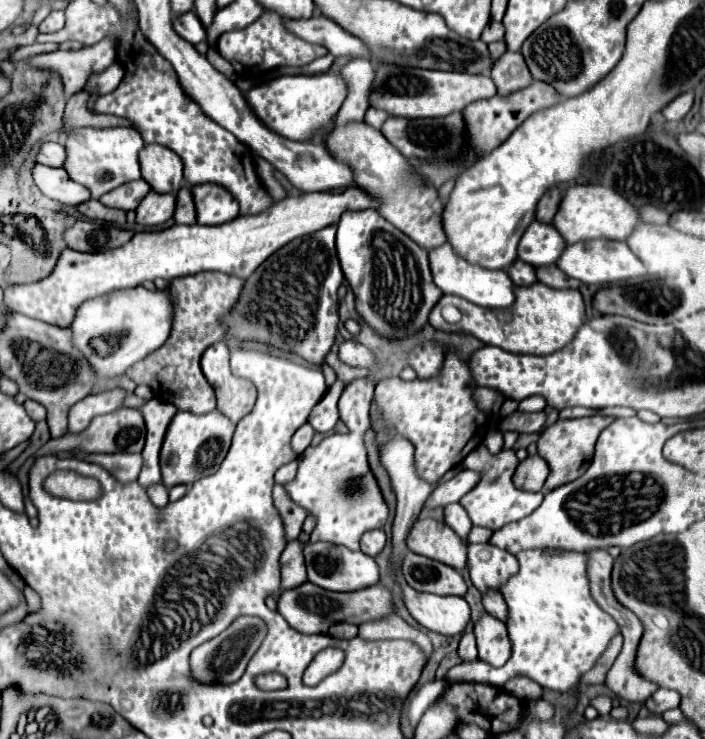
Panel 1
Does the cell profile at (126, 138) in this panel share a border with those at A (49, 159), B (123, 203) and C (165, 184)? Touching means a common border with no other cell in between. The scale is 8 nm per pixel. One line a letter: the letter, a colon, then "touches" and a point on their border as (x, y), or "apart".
A: touches (64, 153)
B: touches (119, 185)
C: touches (138, 161)

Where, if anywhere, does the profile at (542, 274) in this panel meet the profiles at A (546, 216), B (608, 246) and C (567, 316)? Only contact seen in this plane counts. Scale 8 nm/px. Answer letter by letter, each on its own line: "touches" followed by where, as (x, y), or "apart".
A: apart
B: touches (568, 275)
C: touches (554, 287)

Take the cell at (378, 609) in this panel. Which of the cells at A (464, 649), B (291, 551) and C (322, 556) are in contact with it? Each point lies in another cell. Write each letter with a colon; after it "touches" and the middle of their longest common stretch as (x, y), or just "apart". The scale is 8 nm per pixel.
A: apart
B: touches (294, 587)
C: touches (339, 591)

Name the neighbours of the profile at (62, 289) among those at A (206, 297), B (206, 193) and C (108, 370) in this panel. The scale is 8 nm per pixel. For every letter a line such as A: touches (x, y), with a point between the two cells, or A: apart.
A: touches (209, 271)
B: touches (217, 224)
C: touches (101, 295)

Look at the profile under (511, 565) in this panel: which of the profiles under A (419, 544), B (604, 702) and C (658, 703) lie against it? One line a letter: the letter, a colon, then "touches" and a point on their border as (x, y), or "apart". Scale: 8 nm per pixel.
A: touches (466, 555)
B: apart
C: apart

